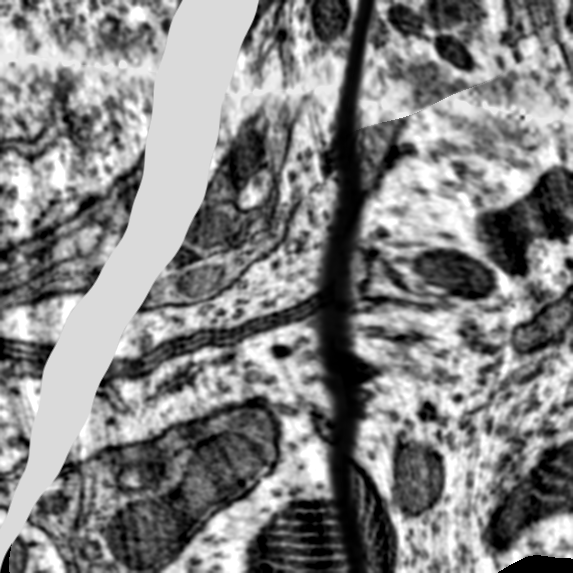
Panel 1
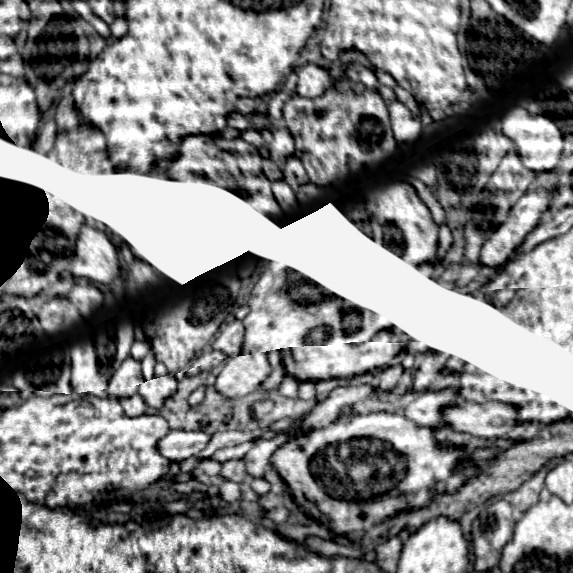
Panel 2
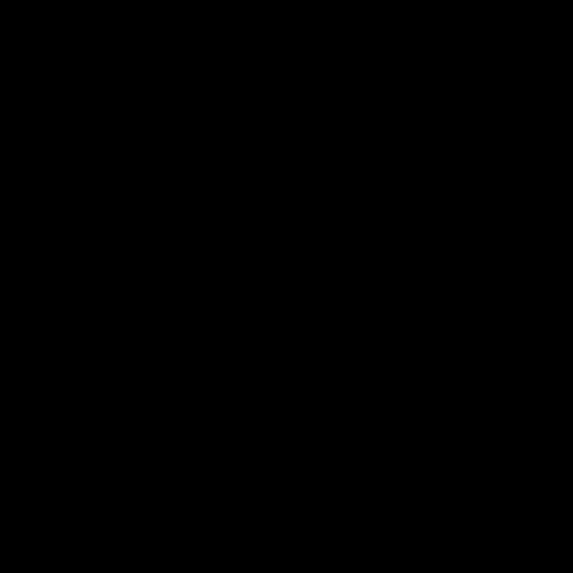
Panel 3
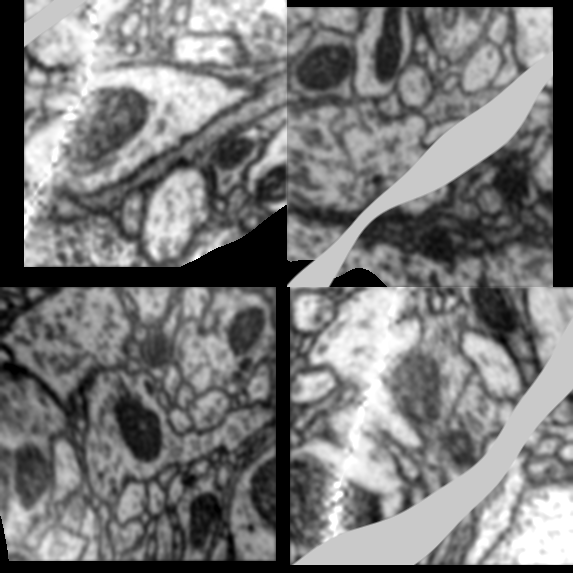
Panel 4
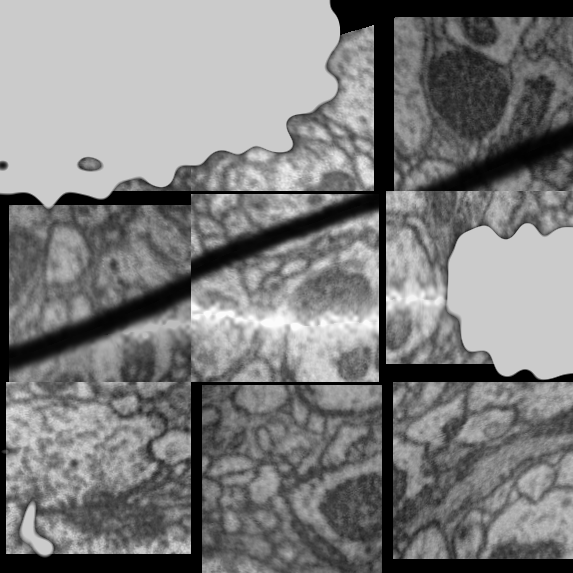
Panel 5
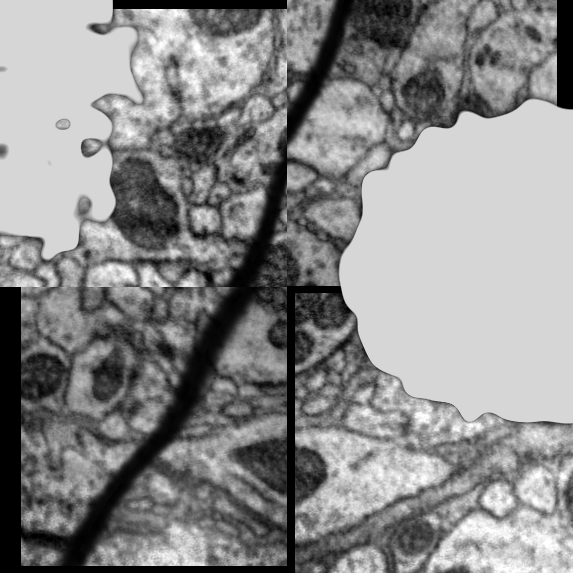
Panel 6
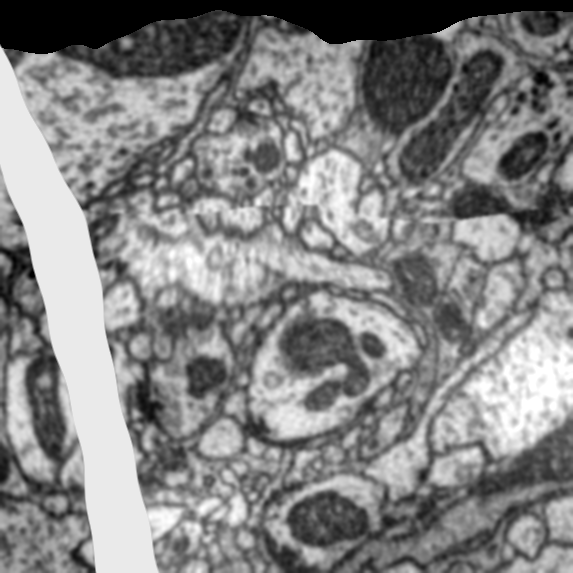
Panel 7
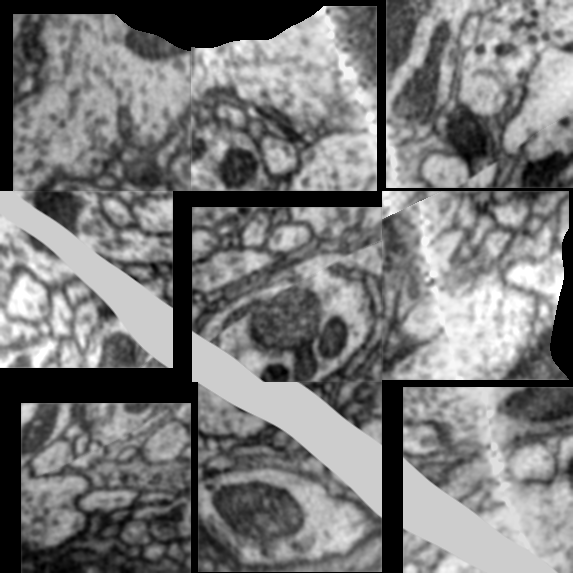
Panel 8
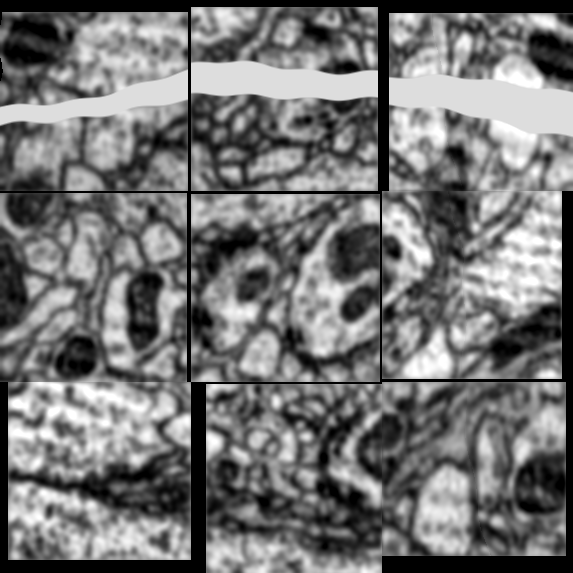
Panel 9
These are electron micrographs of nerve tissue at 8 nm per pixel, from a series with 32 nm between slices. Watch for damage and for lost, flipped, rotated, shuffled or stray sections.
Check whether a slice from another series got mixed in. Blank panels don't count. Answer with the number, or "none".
1

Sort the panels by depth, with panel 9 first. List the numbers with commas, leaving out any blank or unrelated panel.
9, 7, 5, 2, 8, 4, 6

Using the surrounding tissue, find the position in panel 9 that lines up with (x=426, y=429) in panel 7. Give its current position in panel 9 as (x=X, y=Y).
(x=443, y=332)

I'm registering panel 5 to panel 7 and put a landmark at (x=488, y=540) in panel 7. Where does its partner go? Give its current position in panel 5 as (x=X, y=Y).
(x=499, y=485)

